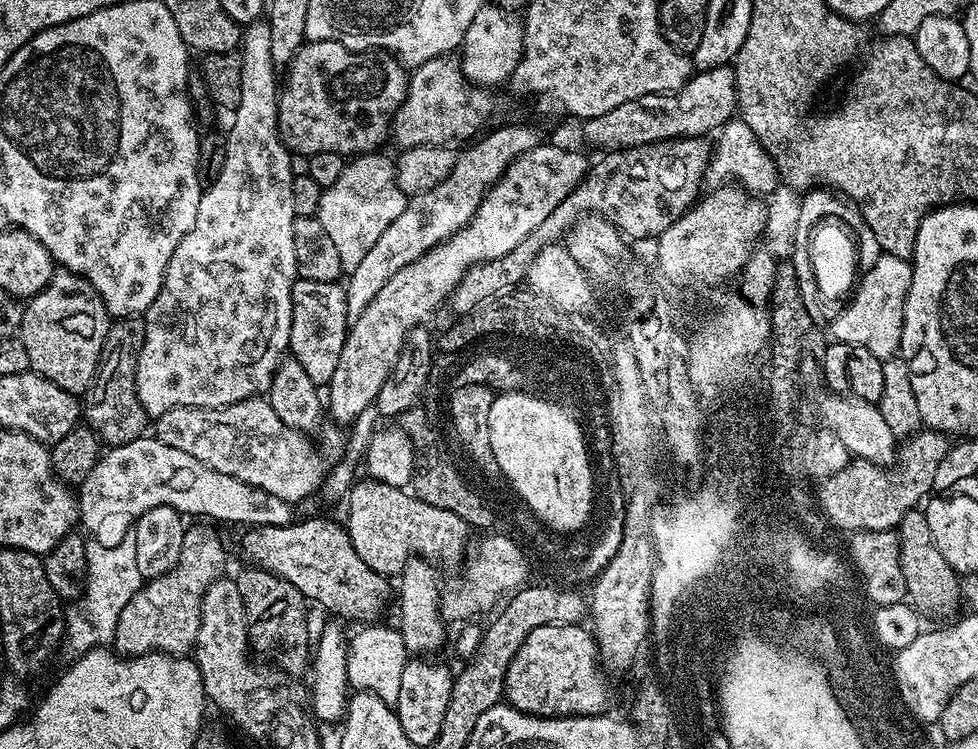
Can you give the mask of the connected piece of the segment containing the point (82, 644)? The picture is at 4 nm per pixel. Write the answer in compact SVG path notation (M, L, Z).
M130 534L118 546L102 546L94 539L89 539L87 546L88 581L84 594L79 600L69 603L64 613L66 644L76 654L108 646L115 641L118 618L142 583L138 574L135 535Z

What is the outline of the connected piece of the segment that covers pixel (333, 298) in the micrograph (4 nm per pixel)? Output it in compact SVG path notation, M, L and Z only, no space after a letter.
M297 279L292 288L292 326L288 346L291 359L299 362L316 385L331 385L349 329L348 293L337 281Z

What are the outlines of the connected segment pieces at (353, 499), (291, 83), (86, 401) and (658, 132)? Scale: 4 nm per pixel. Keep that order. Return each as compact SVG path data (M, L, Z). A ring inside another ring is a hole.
M371 478L357 479L347 493L346 499L349 504L348 520L346 519L348 537L354 550L358 550L358 556L362 558L362 562L366 562L366 566L370 566L370 570L389 578L395 577L403 572L404 565L413 559L414 554L419 554L429 562L441 560L444 564L452 562L459 565L465 559L466 549L470 544L470 539L468 540L470 525L462 518L458 518L458 514L450 514L450 510L430 506L430 502L422 502L411 491L386 486Z
M308 40L287 65L288 81L278 92L280 138L288 151L307 158L319 152L338 152L348 158L381 146L390 136L390 118L395 116L408 93L409 73L395 56L380 50L375 54L352 52L333 40Z
M125 316L116 318L108 325L108 337L104 343L104 355L100 362L100 368L96 371L96 381L88 389L82 400L82 416L87 427L93 428L96 435L100 437L105 445L117 448L126 442L134 442L138 437L145 435L150 428L150 417L148 411L138 400L136 389L136 367L140 351L144 345L144 322L140 316Z
M731 67L697 71L676 92L655 92L637 100L622 102L598 118L583 121L584 136L600 150L632 148L635 144L653 144L663 140L681 140L683 136L707 137L737 115L736 74Z

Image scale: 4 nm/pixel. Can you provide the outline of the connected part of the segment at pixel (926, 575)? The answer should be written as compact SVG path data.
M915 508L908 511L900 519L896 533L899 538L899 558L902 562L903 581L906 582L907 599L922 614L955 617L959 613L957 610L962 594L959 582L961 579L959 573L956 573L946 558L939 553L938 546L934 545L934 538L931 537L930 526L927 525L923 509Z

